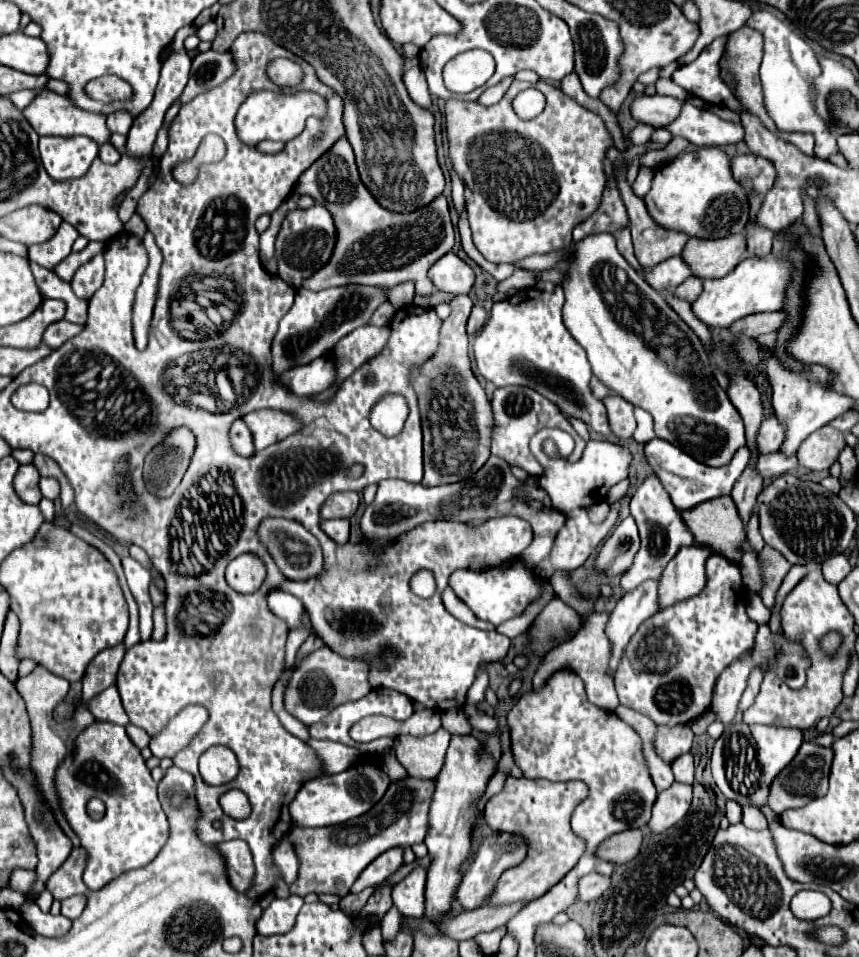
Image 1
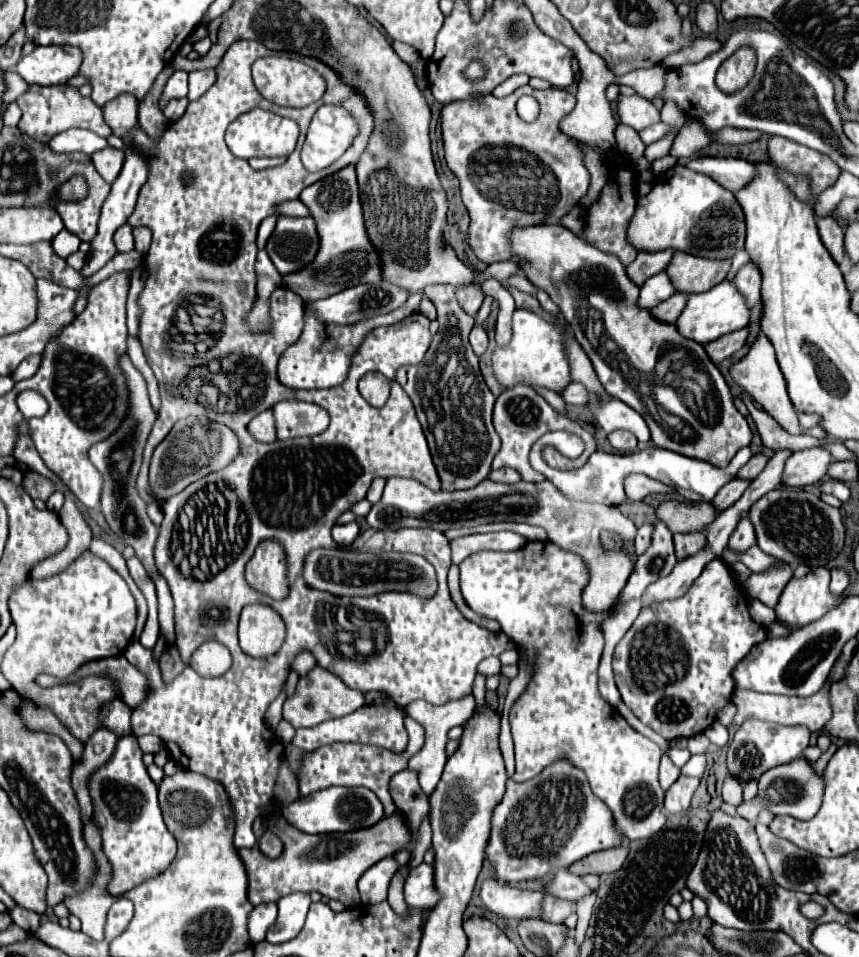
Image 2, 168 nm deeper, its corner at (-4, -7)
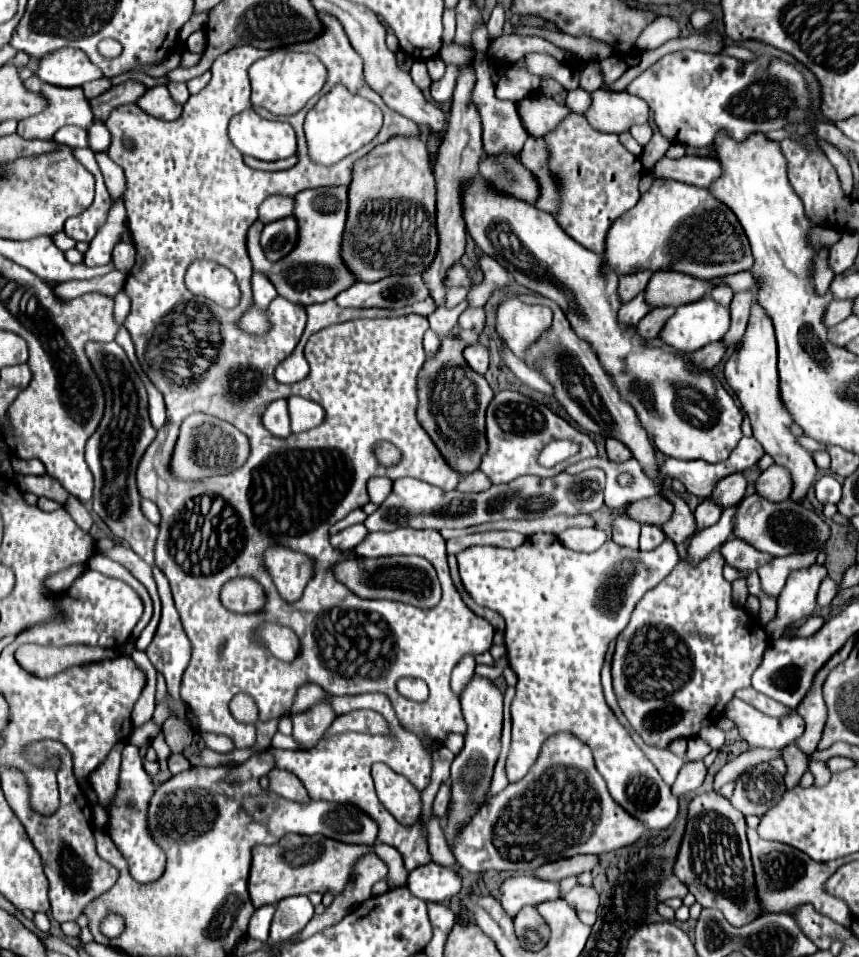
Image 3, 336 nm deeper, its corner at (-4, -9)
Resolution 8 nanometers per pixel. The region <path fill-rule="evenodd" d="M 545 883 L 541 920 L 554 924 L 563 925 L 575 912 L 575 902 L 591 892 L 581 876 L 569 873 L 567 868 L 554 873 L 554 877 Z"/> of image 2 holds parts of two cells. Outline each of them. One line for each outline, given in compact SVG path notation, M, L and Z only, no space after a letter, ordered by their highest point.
M567 868L560 869L559 872L554 873L554 877L545 883L544 894L573 902L578 902L579 899L591 892L591 888L588 888L581 876L569 873Z
M545 894L543 897L541 920L554 924L564 924L564 920L575 912L575 902Z

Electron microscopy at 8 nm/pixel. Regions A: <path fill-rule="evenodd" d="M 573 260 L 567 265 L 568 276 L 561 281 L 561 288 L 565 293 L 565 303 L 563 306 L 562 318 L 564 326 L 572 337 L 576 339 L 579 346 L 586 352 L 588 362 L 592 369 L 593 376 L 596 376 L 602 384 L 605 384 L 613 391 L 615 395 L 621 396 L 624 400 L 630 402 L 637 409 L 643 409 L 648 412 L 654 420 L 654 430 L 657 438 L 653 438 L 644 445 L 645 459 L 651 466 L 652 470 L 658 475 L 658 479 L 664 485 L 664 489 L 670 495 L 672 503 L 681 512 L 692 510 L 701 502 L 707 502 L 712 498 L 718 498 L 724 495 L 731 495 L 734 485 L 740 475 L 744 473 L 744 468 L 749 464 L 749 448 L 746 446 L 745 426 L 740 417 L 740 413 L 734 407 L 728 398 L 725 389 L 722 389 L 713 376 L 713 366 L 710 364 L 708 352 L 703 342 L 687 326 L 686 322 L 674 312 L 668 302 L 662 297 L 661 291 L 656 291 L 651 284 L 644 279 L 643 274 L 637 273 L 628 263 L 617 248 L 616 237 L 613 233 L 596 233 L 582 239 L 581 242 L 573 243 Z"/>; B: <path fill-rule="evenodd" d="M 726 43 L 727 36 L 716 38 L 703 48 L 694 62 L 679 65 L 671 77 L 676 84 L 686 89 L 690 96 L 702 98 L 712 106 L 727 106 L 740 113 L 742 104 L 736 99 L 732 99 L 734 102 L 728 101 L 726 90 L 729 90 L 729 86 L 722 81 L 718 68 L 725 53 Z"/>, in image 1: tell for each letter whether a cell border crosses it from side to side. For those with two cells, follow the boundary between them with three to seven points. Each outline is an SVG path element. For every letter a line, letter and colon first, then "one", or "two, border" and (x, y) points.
A: two, border (657, 437), (674, 443), (696, 460), (713, 467), (726, 465), (735, 452), (745, 445)
B: one

